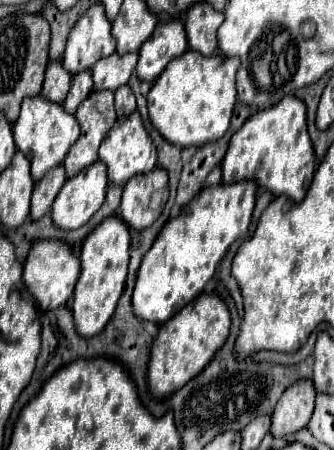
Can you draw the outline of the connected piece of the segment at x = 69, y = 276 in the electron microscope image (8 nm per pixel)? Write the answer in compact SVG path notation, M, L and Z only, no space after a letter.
M39 239L33 243L33 247L25 259L23 281L25 281L27 289L35 295L41 309L55 309L55 307L67 303L69 297L73 295L73 289L79 279L79 271L81 271L81 261L79 261L79 257L73 255L73 251L69 249L69 245L65 241Z

